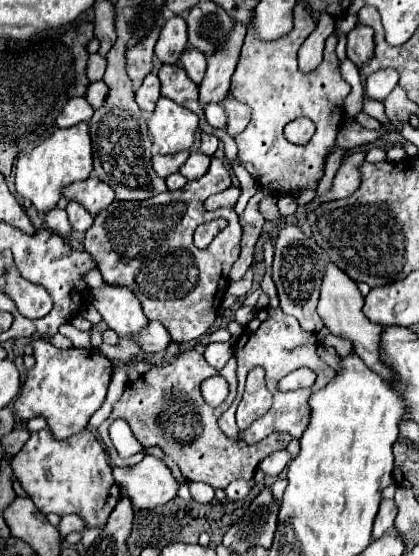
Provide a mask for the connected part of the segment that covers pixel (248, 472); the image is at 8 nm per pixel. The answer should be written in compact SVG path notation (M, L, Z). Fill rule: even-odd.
M181 351L177 357L173 357L169 363L163 363L147 373L143 373L137 381L129 381L123 397L115 403L113 413L107 417L107 421L103 421L103 425L97 429L107 451L111 457L111 465L119 465L119 467L131 467L137 465L143 459L143 453L133 455L131 459L121 459L117 457L117 451L109 439L109 425L115 419L125 419L133 431L133 435L137 437L137 441L143 447L161 447L165 457L173 459L183 477L189 481L203 481L207 485L211 485L213 489L223 489L227 487L231 481L235 479L245 479L251 481L255 475L257 465L273 451L277 449L285 449L291 441L291 437L287 433L273 433L273 447L245 447L239 441L227 439L223 435L223 431L217 425L219 415L223 413L223 409L227 409L231 405L231 399L235 399L237 395L237 377L235 377L235 367L237 367L237 359L231 357L227 361L227 365L221 373L227 381L229 381L229 397L227 403L213 409L209 405L197 405L197 389L201 385L203 379L215 375L214 368L208 365L203 355L196 351ZM181 405L189 405L191 407L191 415L189 417L181 417Z

